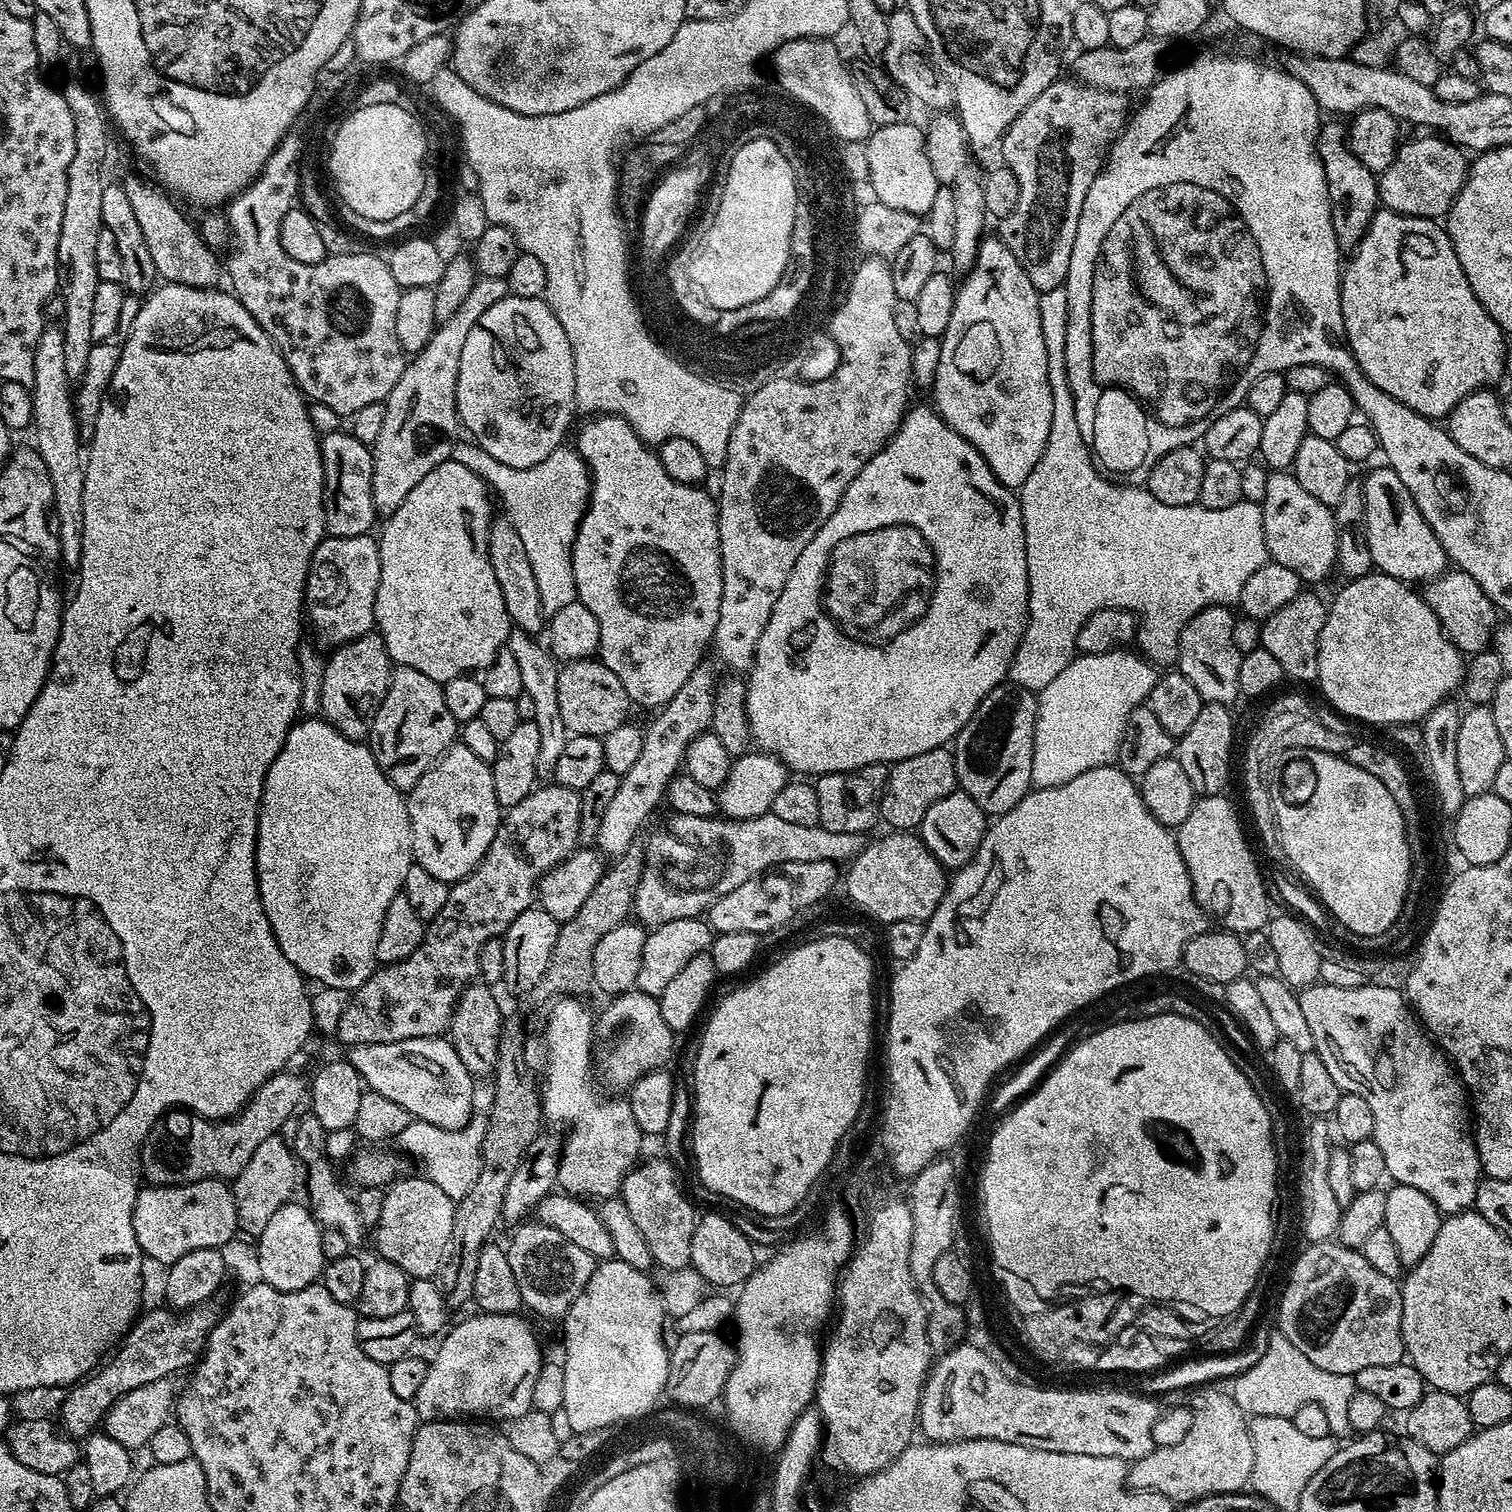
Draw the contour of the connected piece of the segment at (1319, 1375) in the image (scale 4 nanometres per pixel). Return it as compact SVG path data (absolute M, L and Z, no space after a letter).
M1278 1330L1269 1333L1266 1354L1262 1356L1248 1371L1240 1373L1233 1379L1230 1395L1244 1414L1250 1418L1263 1420L1266 1417L1286 1417L1291 1419L1299 1407L1306 1405L1320 1406L1329 1419L1331 1436L1345 1439L1352 1432L1350 1426L1350 1399L1358 1390L1355 1377L1344 1374L1332 1374L1321 1370L1284 1334Z

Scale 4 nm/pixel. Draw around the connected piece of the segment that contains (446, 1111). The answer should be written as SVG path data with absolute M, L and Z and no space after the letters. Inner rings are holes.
M427 1036L426 1038L406 1038L402 1042L386 1042L385 1044L354 1044L347 1049L346 1059L358 1070L361 1080L371 1091L382 1094L382 1098L390 1098L390 1102L398 1102L409 1117L425 1120L434 1126L442 1126L444 1130L458 1130L466 1126L466 1122L474 1114L472 1099L476 1092L472 1089L474 1077L462 1066L462 1058L458 1058L458 1050L454 1050L451 1039L444 1036Z

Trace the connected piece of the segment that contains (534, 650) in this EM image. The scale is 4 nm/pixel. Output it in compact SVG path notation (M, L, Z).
M513 627L512 631L508 633L506 646L510 650L510 654L514 654L514 659L518 661L524 692L530 694L530 699L534 702L532 721L536 723L538 730L542 733L536 775L540 778L548 778L558 766L558 757L562 754L570 733L566 722L562 722L562 710L558 707L558 674L561 665L551 651L541 641L540 645L536 640L539 639L533 633L523 632L521 628Z

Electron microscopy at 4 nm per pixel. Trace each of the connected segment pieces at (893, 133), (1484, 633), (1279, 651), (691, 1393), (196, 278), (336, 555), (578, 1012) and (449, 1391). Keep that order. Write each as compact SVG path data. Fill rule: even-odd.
M913 122L881 124L866 141L868 154L868 179L872 192L879 203L904 210L906 214L927 217L930 206L934 206L934 194L942 187L940 179L926 158L925 129Z
M1449 570L1427 581L1425 588L1428 588L1422 592L1425 602L1430 606L1430 610L1434 610L1449 642L1461 654L1482 652L1491 645L1492 634L1498 623L1498 610L1492 605L1490 598L1486 598L1482 586L1478 586L1478 582L1474 582L1470 574Z
M1302 590L1298 594L1298 598L1292 599L1287 606L1282 606L1282 610L1278 610L1278 614L1270 614L1268 620L1263 621L1260 625L1260 647L1270 650L1270 655L1278 662L1278 666L1282 666L1285 677L1293 676L1296 680L1316 680L1316 671L1318 670L1318 646L1320 645L1320 635L1322 634L1322 626L1326 622L1326 614L1328 613L1328 604L1320 596L1308 592L1312 590Z
M691 1332L675 1337L668 1357L668 1383L666 1396L679 1409L700 1410L707 1404L721 1399L730 1378L730 1370L736 1365L735 1347L720 1332Z
M128 172L122 177L126 198L130 198L130 206L134 209L138 226L142 226L150 258L154 258L157 277L170 284L195 288L213 287L217 283L215 280L222 276L222 260L221 257L220 260L216 257L219 256L217 249L209 246L201 238L199 227L195 223L191 224L180 213L181 205L166 192L157 191L153 181L148 180L143 180L136 172Z
M375 535L367 536L328 536L321 540L320 545L314 550L312 561L308 567L308 577L306 578L306 586L304 587L304 606L306 609L306 620L312 623L312 628L331 646L339 646L348 644L354 638L364 636L367 632L373 631L376 623L376 615L374 614L374 602L378 594L378 578L380 577L380 546Z
M560 998L551 1005L553 1008L548 1012L548 1021L544 1024L544 1081L541 1079L538 1084L540 1106L545 1121L557 1120L560 1124L569 1124L568 1140L566 1136L560 1153L560 1169L556 1175L557 1185L567 1195L577 1198L590 1198L588 1196L612 1198L623 1189L624 1179L629 1170L636 1167L641 1159L642 1133L638 1122L634 1122L634 1113L630 1111L627 1099L605 1094L594 1079L592 1058L594 1012L591 1012L583 1004L584 1002L580 998Z
M480 1312L475 1314L469 1320L464 1320L461 1324L453 1323L451 1327L443 1333L444 1341L440 1344L440 1349L436 1352L436 1357L431 1357L428 1369L426 1370L426 1379L422 1382L422 1387L418 1389L418 1394L414 1401L416 1405L416 1414L421 1421L430 1420L459 1420L461 1418L483 1418L488 1422L507 1422L514 1418L522 1418L522 1414L533 1411L532 1399L534 1398L534 1381L538 1378L538 1370L542 1363L540 1357L540 1340L536 1337L536 1332L523 1320L520 1314L490 1314L489 1312Z

